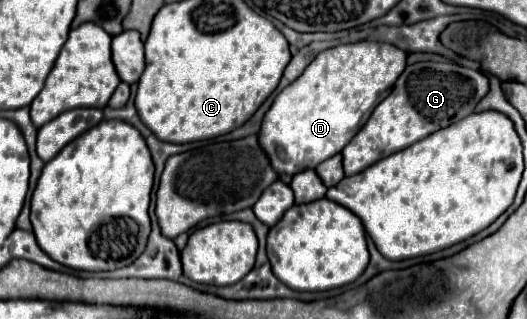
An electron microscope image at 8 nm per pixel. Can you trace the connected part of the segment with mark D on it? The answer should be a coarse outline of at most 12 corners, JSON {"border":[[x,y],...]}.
{"border":[[318,53],[258,139],[278,175],[340,153],[388,97],[406,53]]}

